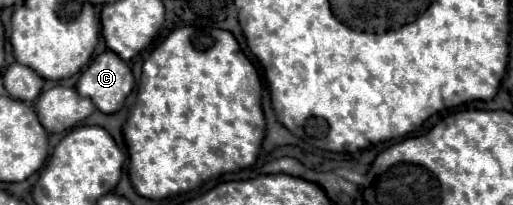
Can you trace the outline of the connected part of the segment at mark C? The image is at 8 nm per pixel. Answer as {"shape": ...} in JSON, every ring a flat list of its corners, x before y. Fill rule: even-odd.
{"shape":[[112,51,98,55,76,83,76,91,92,99,102,113,118,111,132,87,134,77,130,67]]}

